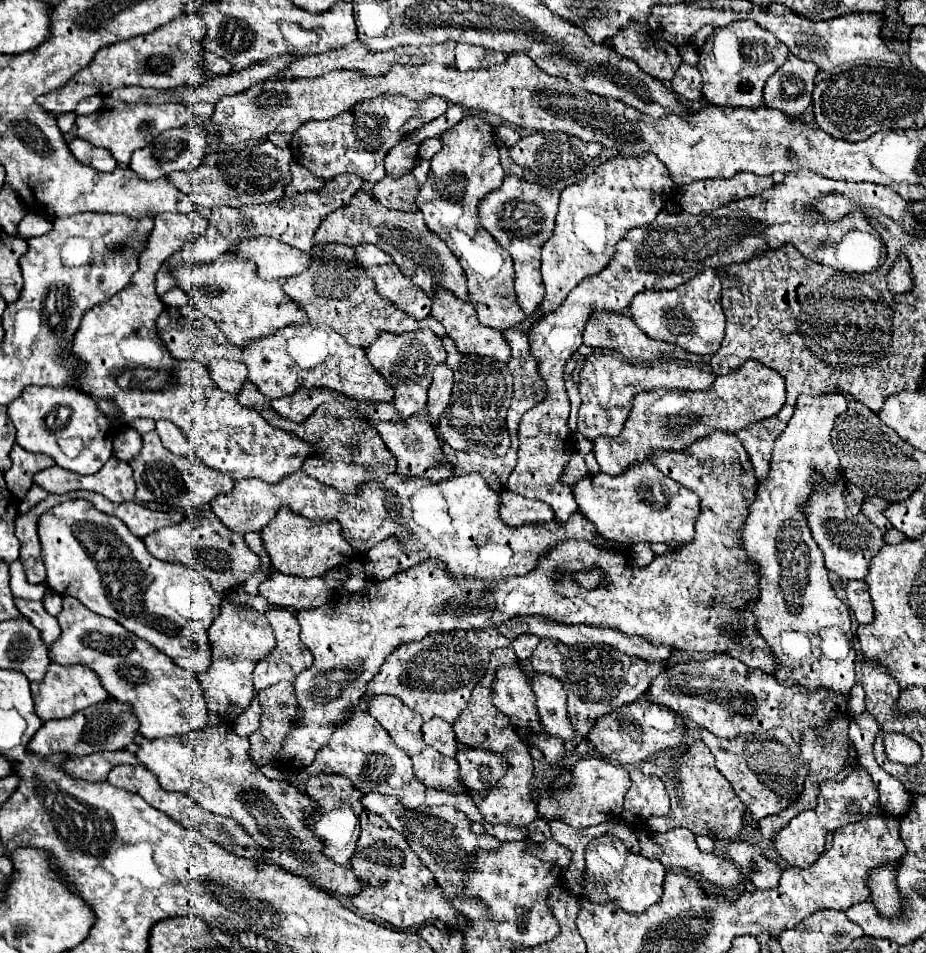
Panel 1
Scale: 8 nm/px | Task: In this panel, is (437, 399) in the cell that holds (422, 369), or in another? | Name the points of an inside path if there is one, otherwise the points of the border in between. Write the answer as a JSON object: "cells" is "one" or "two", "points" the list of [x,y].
{"cells":"two","points":[[424,413],[427,402],[427,393],[430,384],[433,380],[434,368],[438,367],[438,364],[446,363]]}

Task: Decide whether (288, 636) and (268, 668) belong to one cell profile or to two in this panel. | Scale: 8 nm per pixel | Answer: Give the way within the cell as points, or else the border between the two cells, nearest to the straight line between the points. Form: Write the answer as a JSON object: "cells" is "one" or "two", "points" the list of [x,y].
{"cells":"one","points":[[271,665]]}

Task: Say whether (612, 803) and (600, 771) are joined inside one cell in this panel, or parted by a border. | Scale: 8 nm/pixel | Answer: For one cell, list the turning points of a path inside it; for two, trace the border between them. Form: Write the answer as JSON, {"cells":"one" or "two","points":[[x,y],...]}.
{"cells":"one","points":[[610,801],[618,786]]}

